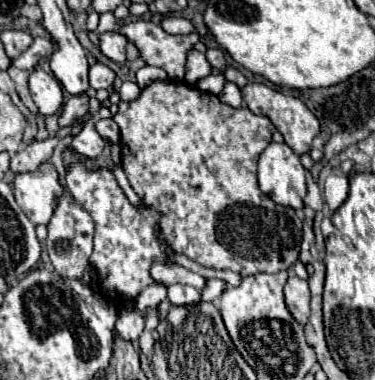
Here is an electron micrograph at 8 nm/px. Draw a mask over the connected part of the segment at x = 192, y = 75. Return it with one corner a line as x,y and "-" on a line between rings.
192,51
188,55
188,63
186,63
186,83
196,83
204,77
208,77
212,71
210,63
206,63
206,55
200,51

